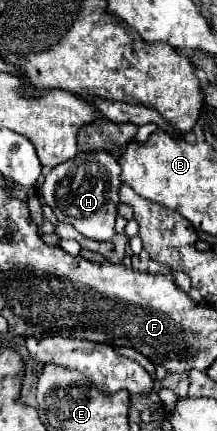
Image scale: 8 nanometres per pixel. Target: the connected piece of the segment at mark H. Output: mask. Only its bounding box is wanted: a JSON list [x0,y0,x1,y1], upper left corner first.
[39,151,121,241]

